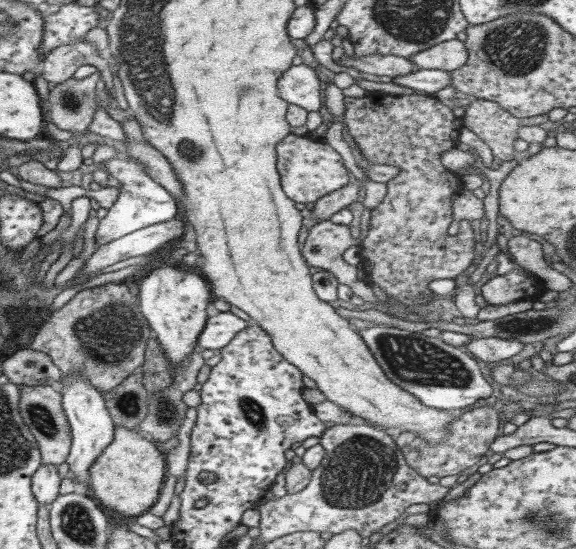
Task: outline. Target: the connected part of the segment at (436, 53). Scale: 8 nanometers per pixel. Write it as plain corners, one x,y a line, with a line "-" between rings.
454,38
444,41
428,49
424,49
409,57
419,69
440,69
454,71
468,60
468,51
463,41

